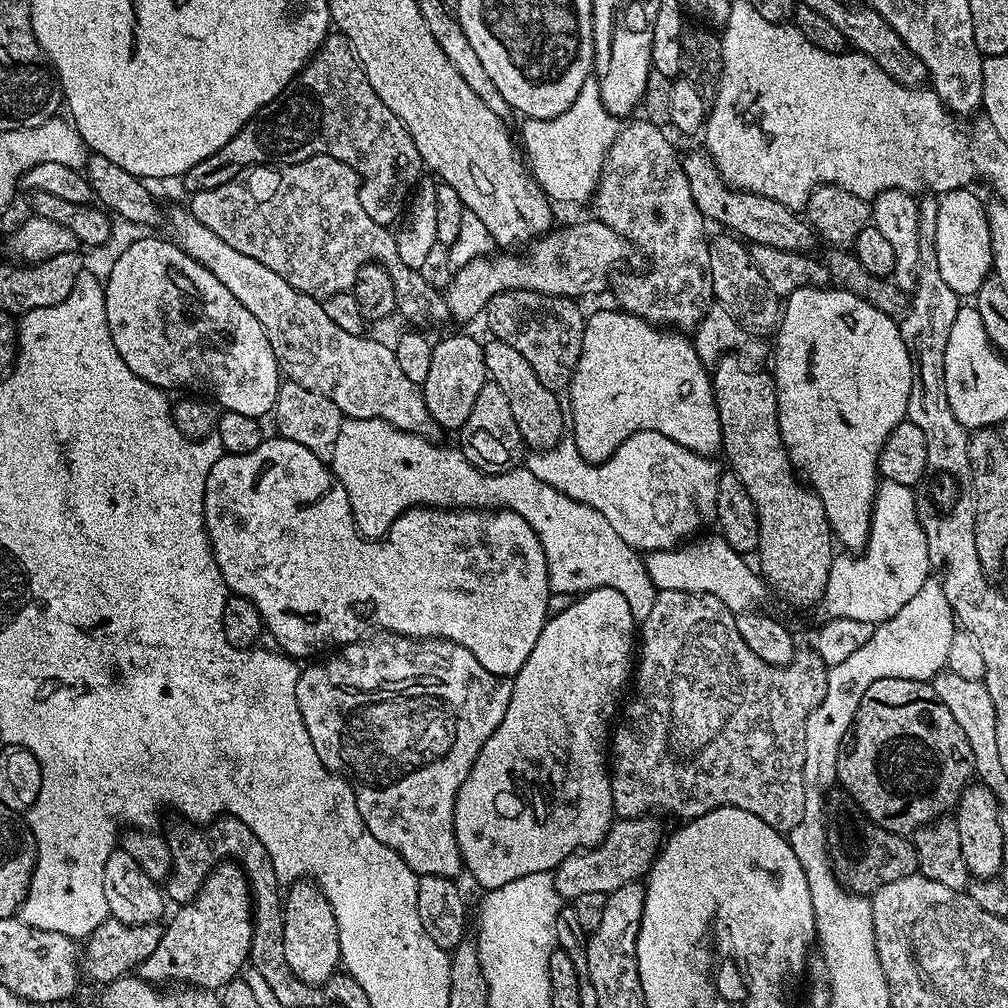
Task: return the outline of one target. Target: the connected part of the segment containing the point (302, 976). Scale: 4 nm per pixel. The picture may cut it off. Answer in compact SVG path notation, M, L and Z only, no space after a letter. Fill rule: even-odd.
M301 879L289 888L292 889L289 892L287 889L283 897L286 962L290 962L290 970L294 970L299 980L313 986L322 986L331 976L337 975L342 964L334 910L319 884L311 879Z

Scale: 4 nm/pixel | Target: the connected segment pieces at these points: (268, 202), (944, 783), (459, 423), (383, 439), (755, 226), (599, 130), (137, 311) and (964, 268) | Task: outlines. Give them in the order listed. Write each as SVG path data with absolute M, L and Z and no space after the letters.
M315 156L297 164L257 164L255 168L244 168L237 176L230 178L214 190L191 193L190 211L202 226L208 226L229 246L234 246L242 254L262 262L269 270L274 270L278 278L286 278L294 290L318 301L325 301L339 292L351 292L356 284L358 270L367 264L380 264L394 282L396 310L402 317L413 320L420 326L423 320L440 320L449 315L448 301L432 289L432 284L419 268L406 266L398 255L395 235L385 225L374 222L366 210L362 210L360 179L355 170L338 162L338 158Z
M878 678L856 711L852 731L848 733L836 763L836 778L843 795L847 796L871 823L891 832L911 834L924 824L931 824L955 809L960 795L968 787L976 771L974 754L962 726L954 722L954 714L942 706L931 683L906 678Z
M448 336L440 341L437 339L432 346L430 371L422 385L426 410L430 410L436 425L442 430L463 428L466 418L470 418L470 410L474 410L478 390L482 390L487 380L484 346L479 339L476 341L472 336Z
M345 419L338 430L338 442L334 442L330 467L346 490L356 528L365 540L379 540L388 533L392 523L411 508L475 508L513 512L530 522L530 530L534 530L534 534L538 534L538 542L542 542L548 567L548 587L553 593L561 592L575 598L595 588L613 588L624 595L626 602L630 602L630 610L638 622L647 618L658 589L652 585L644 569L641 553L622 542L614 526L610 526L598 510L554 490L554 486L546 486L546 482L534 478L526 466L511 468L502 474L490 474L475 468L461 454L459 447L442 448L436 443L427 436L398 430L384 420Z
M703 150L692 152L683 157L684 173L690 182L690 194L694 194L694 202L698 210L704 215L705 221L721 224L721 229L735 234L752 244L762 246L778 246L778 250L792 250L794 252L813 251L812 247L818 243L810 225L803 215L793 209L782 206L782 202L774 202L774 198L766 198L762 194L742 192L738 188L725 184L720 176L718 166Z
M595 78L582 82L582 90L578 90L578 98L558 118L549 120L528 120L528 133L522 140L522 152L532 173L533 180L544 190L549 201L561 200L564 204L580 204L583 200L591 201L596 194L596 184L600 181L600 171L604 168L604 159L608 156L614 138L620 133L621 125L617 117L611 116L602 102L602 94L598 90Z
M144 234L141 240L126 245L121 250L120 257L113 262L112 269L108 272L108 280L106 276L103 281L106 322L110 326L110 338L114 338L114 346L118 346L118 354L122 354L122 362L130 366L135 376L150 382L158 389L193 388L196 391L193 393L203 394L205 397L213 396L213 398L208 398L215 401L221 409L238 414L250 414L257 418L264 418L267 412L269 415L276 407L276 395L282 383L282 373L274 358L274 350L270 350L270 338L266 338L266 330L262 330L262 322L258 322L258 318L254 318L254 314L250 314L250 310L246 310L246 306L242 306L242 302L238 302L238 298L234 298L234 294L230 294L230 290L226 290L226 286L222 286L222 282L214 278L214 274L210 274L210 270L206 270L206 266L202 266L197 260L187 256L171 239L159 240L158 237L152 235L156 234Z
M961 186L939 197L940 217L936 227L936 253L941 264L942 278L955 287L957 293L975 294L990 276L990 226L984 202L972 193L973 189Z

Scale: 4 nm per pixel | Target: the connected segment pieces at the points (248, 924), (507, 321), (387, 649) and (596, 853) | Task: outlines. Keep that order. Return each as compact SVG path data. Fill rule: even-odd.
M221 862L213 868L212 873L204 879L200 893L191 904L182 904L175 909L172 921L166 924L162 934L162 942L158 942L158 950L146 958L138 969L141 980L149 983L166 984L173 980L176 986L191 986L209 990L223 989L224 985L241 975L243 964L247 965L252 951L252 890L248 887L248 878L243 869L235 862Z
M515 288L490 298L486 309L488 328L492 331L489 333L495 339L506 342L506 346L514 346L514 350L518 350L518 354L522 354L522 358L526 358L526 362L534 366L534 374L538 374L538 382L542 382L542 386L546 386L552 392L559 393L571 384L572 375L578 366L578 358L582 354L582 334L586 316L585 313L580 313L580 308L576 304L579 303L571 296L551 296Z
M377 631L375 634L365 635L352 644L343 645L339 650L333 651L329 660L321 664L312 664L301 671L296 687L298 710L302 714L302 722L306 726L306 734L310 734L310 742L314 742L314 750L318 758L324 763L328 771L343 776L354 790L354 798L358 806L358 814L362 814L362 822L366 830L378 842L390 846L415 870L417 876L447 876L459 877L464 868L464 859L460 856L458 842L454 834L454 802L458 798L458 790L462 782L466 782L466 774L470 774L474 758L478 758L478 750L486 746L486 738L498 730L498 722L502 722L502 714L506 714L506 706L510 706L512 693L512 680L503 676L490 674L470 650L458 646L449 640L415 640L409 636L399 636L393 632Z
M620 818L613 823L604 835L601 844L595 848L575 852L558 865L554 870L554 886L556 893L565 901L571 902L578 898L578 894L602 894L607 896L609 892L618 890L622 886L639 881L645 875L646 869L651 865L658 849L662 844L660 836L660 824L656 818Z

